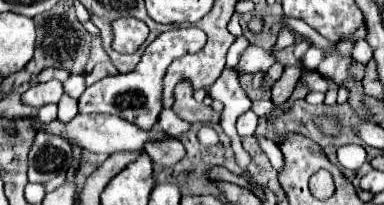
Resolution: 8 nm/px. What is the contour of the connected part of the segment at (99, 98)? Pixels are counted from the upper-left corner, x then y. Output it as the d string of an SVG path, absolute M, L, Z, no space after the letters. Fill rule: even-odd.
M180 28L160 34L154 42L150 42L142 54L142 60L132 72L108 76L92 86L88 86L78 102L80 112L104 112L116 114L128 122L140 124L140 128L152 128L162 112L162 78L166 68L176 56L184 56L188 52L198 52L206 44L207 36L200 28Z

